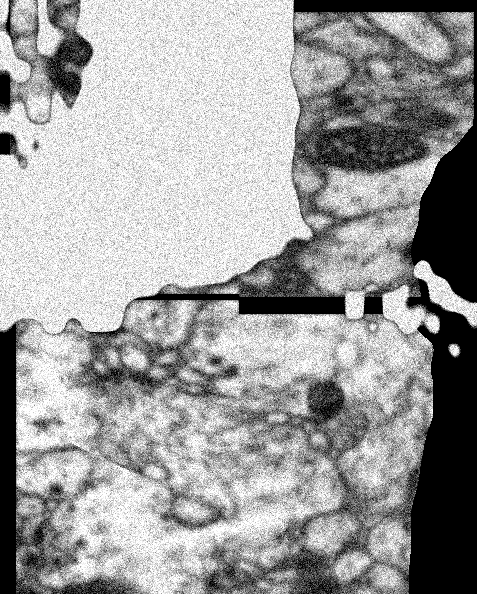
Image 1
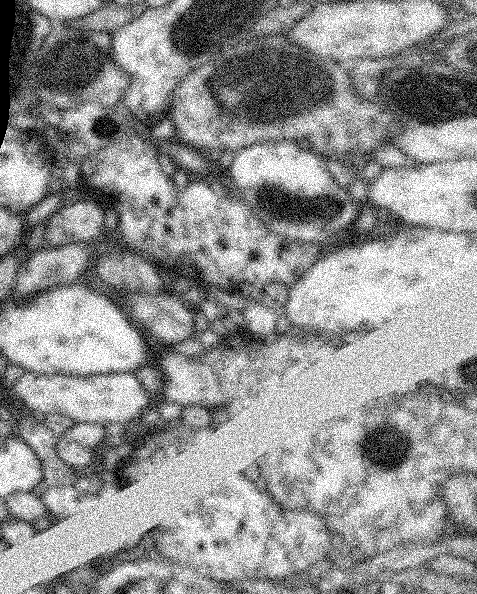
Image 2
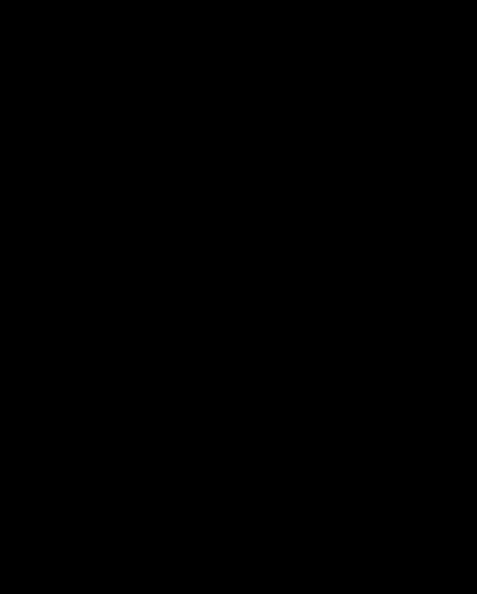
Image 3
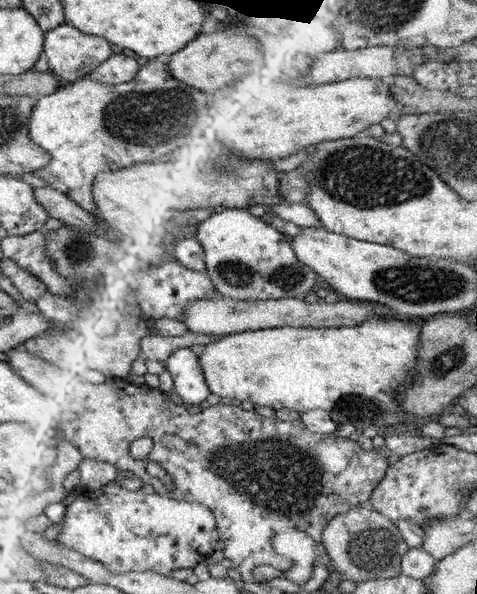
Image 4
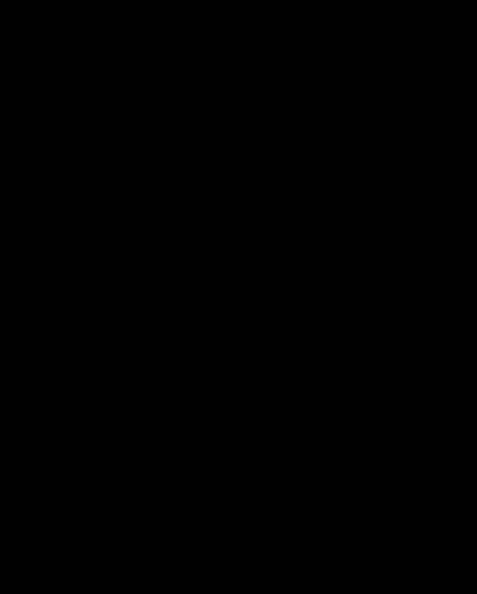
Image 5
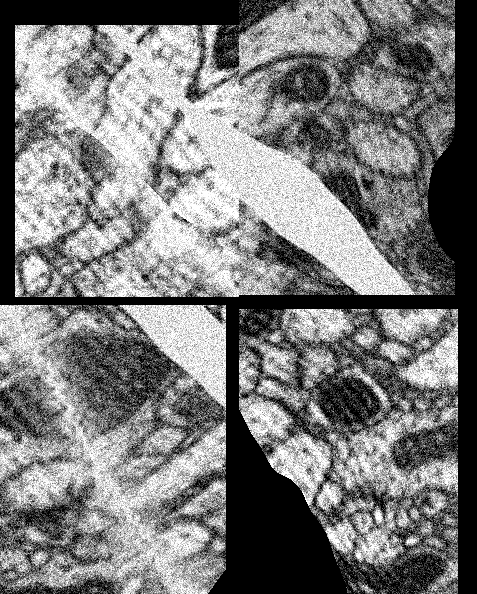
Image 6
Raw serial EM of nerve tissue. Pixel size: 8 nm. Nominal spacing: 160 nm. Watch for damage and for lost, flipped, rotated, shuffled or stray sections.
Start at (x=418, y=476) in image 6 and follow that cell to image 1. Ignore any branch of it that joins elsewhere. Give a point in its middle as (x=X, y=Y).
(x=239, y=488)

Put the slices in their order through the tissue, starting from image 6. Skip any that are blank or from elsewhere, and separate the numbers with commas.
6, 4, 2, 1

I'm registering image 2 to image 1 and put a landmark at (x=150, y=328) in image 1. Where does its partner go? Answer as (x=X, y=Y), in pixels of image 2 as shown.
(x=284, y=287)

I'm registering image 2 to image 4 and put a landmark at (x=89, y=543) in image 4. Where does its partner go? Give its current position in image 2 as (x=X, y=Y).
(x=199, y=539)

